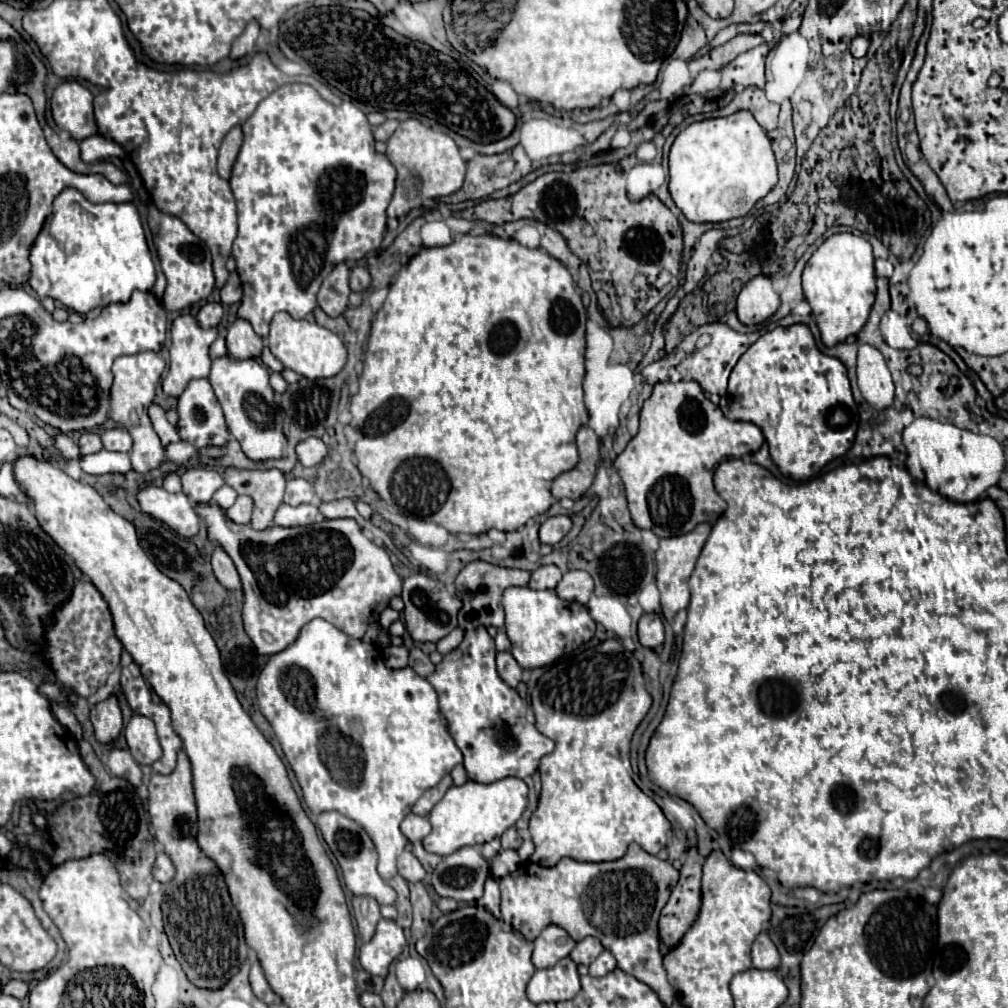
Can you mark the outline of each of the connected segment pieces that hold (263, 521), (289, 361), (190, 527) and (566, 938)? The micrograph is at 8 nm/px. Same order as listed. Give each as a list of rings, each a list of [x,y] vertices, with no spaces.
[[[224,469],[224,481],[238,495],[250,495],[254,499],[254,511],[250,525],[254,529],[266,529],[272,525],[274,511],[282,503],[286,475],[278,469]]]
[[[288,313],[274,315],[268,335],[268,347],[286,369],[292,369],[308,379],[332,377],[340,373],[340,369],[346,363],[346,347],[336,333],[306,319],[292,319]]]
[[[148,485],[136,495],[142,513],[164,521],[182,537],[194,537],[200,529],[200,517],[184,493],[168,493],[164,487]]]
[[[548,925],[536,939],[534,939],[534,953],[532,963],[536,969],[546,969],[556,965],[560,959],[568,957],[574,949],[574,939],[556,925]]]

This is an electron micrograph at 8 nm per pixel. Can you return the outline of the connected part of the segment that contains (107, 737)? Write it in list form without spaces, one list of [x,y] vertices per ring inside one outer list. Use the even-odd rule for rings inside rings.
[[[108,697],[106,701],[94,705],[90,719],[92,719],[94,731],[96,731],[96,739],[100,743],[110,745],[118,739],[118,735],[122,731],[122,713],[120,713],[116,697]]]

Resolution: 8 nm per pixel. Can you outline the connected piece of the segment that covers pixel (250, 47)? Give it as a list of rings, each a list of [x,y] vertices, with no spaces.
[[[250,21],[250,23],[246,25],[244,33],[234,41],[230,57],[232,57],[232,59],[240,59],[240,57],[252,53],[252,51],[254,51],[254,43],[256,43],[258,33],[260,33],[260,25],[258,25],[256,21]]]

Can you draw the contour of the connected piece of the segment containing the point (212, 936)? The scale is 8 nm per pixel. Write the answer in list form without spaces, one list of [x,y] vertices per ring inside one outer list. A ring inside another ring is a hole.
[[[184,751],[178,753],[178,765],[170,775],[152,773],[148,793],[148,813],[154,835],[164,845],[164,851],[176,867],[176,875],[166,885],[166,895],[162,901],[166,935],[188,979],[198,987],[218,989],[238,973],[248,955],[248,945],[244,941],[244,929],[238,911],[230,901],[220,869],[196,843],[192,769]]]

